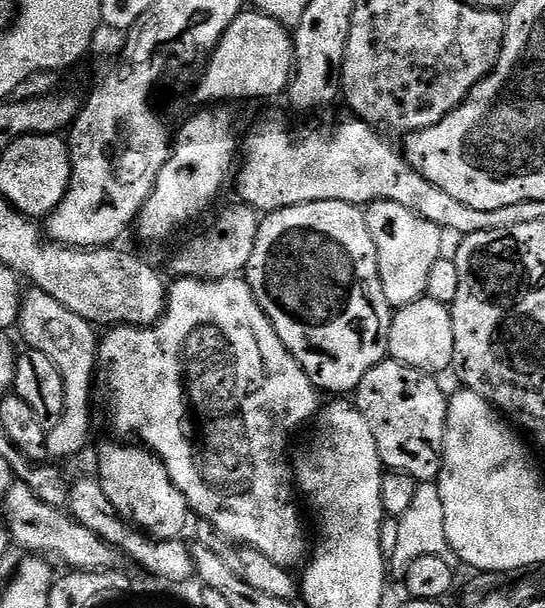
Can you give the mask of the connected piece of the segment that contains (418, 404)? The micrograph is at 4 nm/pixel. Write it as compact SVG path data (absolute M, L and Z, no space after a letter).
M382 360L353 393L353 403L369 422L384 469L409 474L417 482L438 481L443 465L443 447L447 429L448 393L434 375L418 372L396 360Z

